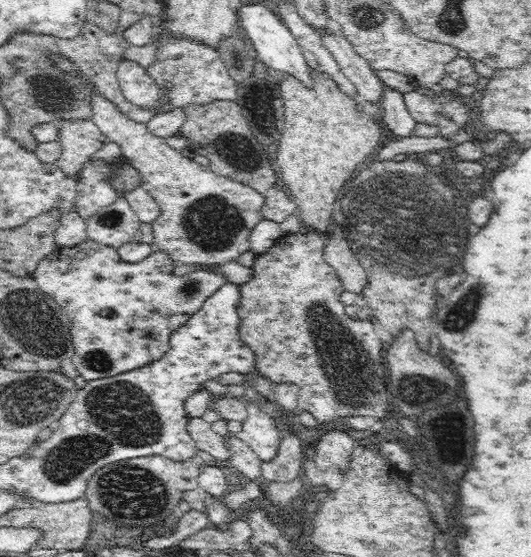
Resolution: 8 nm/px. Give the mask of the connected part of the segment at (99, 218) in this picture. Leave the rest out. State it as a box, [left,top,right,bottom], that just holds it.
[84,196,141,249]

